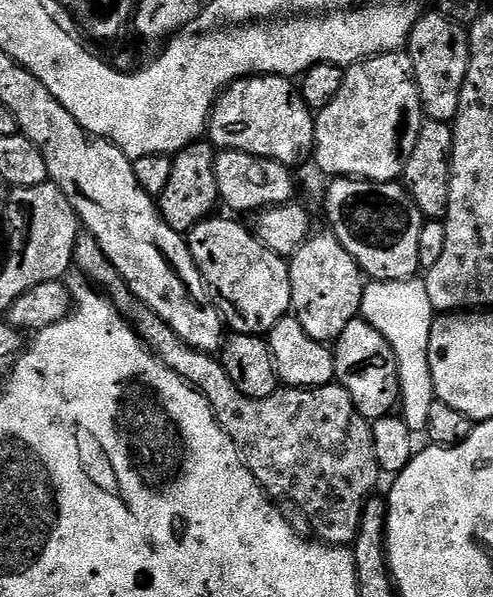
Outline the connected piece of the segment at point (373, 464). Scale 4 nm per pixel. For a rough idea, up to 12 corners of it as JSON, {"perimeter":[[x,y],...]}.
{"perimeter":[[92,235],[75,270],[210,405],[273,500],[348,547],[382,472],[350,393],[255,399],[138,305]]}

